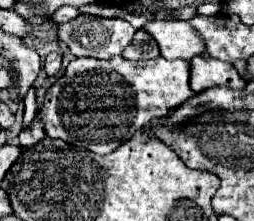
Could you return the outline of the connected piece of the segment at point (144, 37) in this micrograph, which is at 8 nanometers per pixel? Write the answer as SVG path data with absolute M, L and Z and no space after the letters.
M137 30L131 44L121 54L125 60L147 60L147 58L159 58L159 46L155 44L153 36L145 30Z

